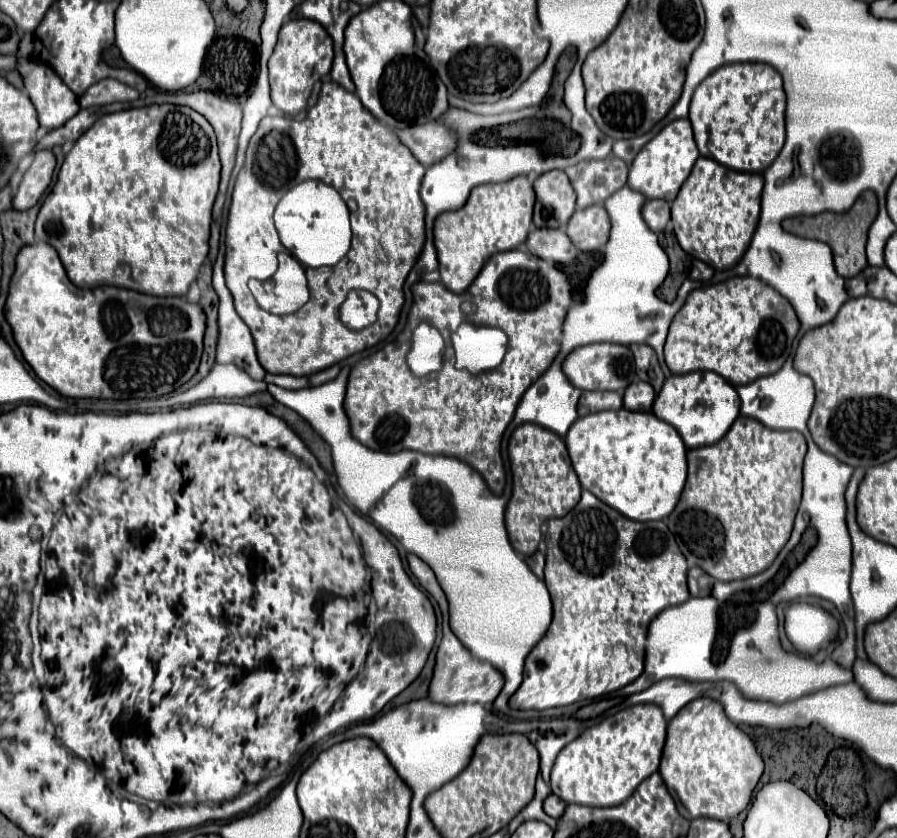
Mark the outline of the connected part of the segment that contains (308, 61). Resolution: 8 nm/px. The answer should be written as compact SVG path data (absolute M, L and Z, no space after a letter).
M288 20L280 30L278 44L268 60L274 106L290 116L300 114L306 108L314 82L330 72L332 58L332 38L324 26L314 20Z

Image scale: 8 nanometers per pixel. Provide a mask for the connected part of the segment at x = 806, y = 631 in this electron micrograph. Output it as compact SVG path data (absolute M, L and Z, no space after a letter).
M796 602L786 608L786 636L798 652L816 654L836 636L838 622L822 608L808 602Z

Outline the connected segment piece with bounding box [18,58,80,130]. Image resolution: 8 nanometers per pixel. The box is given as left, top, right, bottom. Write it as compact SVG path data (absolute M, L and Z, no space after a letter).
M20 58L18 68L24 78L24 88L32 104L36 106L38 122L42 128L60 128L80 112L76 94L48 66L34 64L28 58Z

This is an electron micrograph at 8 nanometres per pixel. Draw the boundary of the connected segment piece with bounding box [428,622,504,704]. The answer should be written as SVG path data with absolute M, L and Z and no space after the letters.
M448 624L442 626L442 642L436 652L436 666L434 676L430 682L430 700L440 704L460 704L460 702L476 702L476 704L492 704L496 696L502 690L504 678L502 674L492 668L488 662L480 662L478 658L472 658L472 654L460 644L460 640L452 634Z

